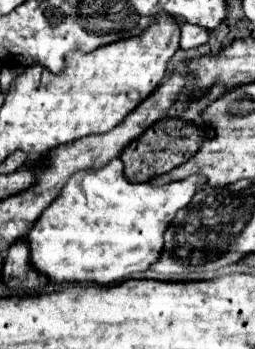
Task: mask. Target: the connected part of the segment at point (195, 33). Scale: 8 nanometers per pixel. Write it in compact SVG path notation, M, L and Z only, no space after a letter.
M175 17L174 20L178 22L180 26L180 48L188 50L188 48L196 48L196 46L202 46L208 42L208 30L206 28L200 28L200 26L194 26L190 22L186 22L184 18Z

